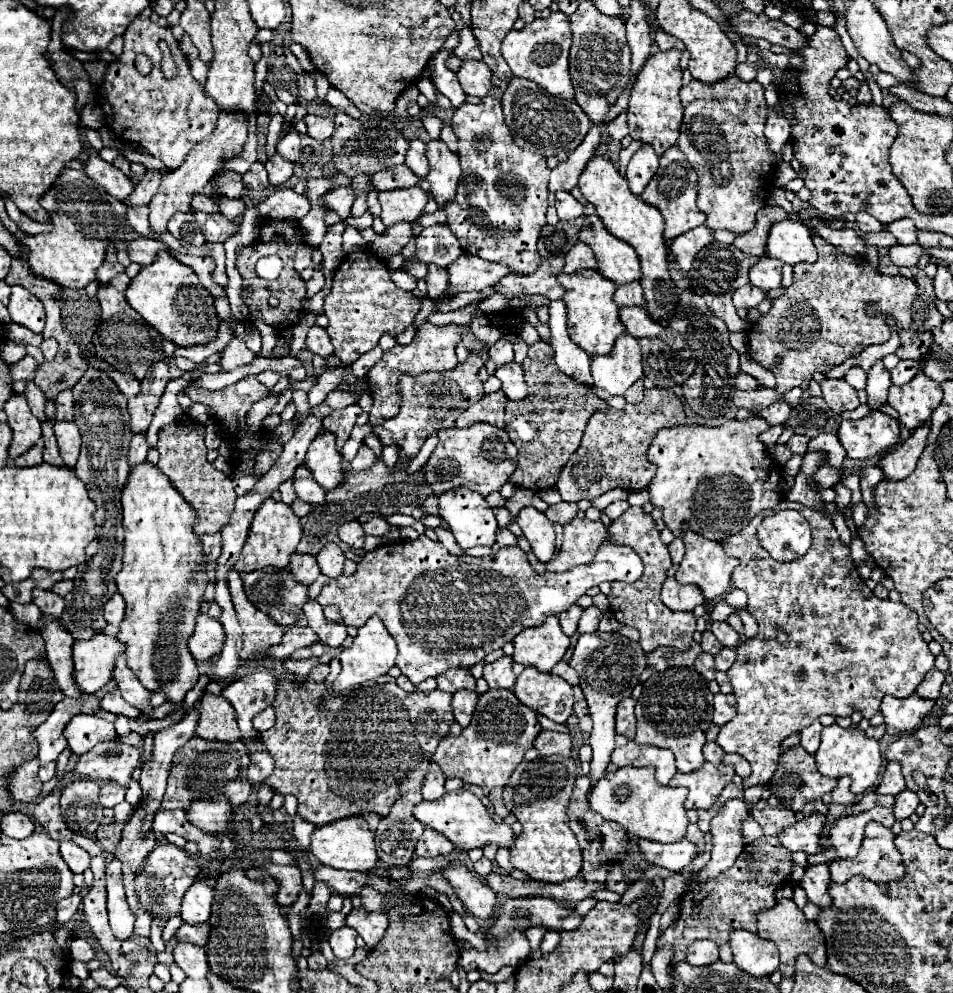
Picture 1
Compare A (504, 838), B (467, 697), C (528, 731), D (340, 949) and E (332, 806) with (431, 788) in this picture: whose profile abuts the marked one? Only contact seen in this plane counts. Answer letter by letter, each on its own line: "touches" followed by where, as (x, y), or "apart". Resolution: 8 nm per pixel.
A: touches (435, 799)
B: apart
C: touches (440, 768)
D: apart
E: touches (425, 775)

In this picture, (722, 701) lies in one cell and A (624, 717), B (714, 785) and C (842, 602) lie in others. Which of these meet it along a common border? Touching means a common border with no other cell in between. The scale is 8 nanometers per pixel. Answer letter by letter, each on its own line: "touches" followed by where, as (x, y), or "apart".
A: apart
B: apart
C: touches (735, 709)

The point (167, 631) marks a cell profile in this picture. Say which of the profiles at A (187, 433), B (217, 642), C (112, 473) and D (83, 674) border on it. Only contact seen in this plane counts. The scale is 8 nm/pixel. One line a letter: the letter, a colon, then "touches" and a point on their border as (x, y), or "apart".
A: touches (181, 497)
B: touches (189, 638)
C: touches (123, 530)
D: touches (121, 643)

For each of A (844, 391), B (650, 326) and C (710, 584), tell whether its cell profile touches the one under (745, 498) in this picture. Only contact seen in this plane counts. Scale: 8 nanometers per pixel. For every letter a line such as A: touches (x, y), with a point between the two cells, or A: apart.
A: apart
B: apart
C: touches (702, 535)

